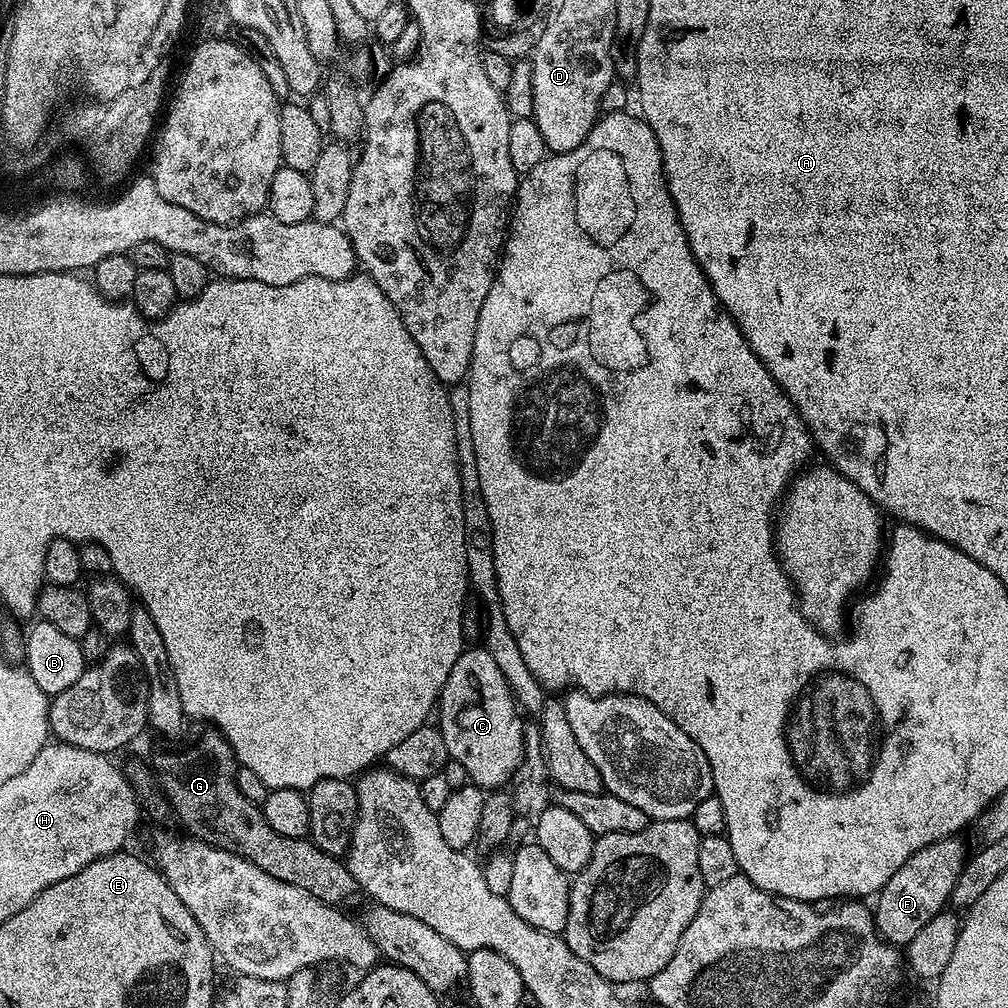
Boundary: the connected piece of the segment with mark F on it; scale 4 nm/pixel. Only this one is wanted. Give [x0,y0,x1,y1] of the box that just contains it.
[874,835,966,946]

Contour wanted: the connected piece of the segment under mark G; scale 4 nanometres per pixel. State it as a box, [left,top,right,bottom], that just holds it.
[150,731,358,906]

